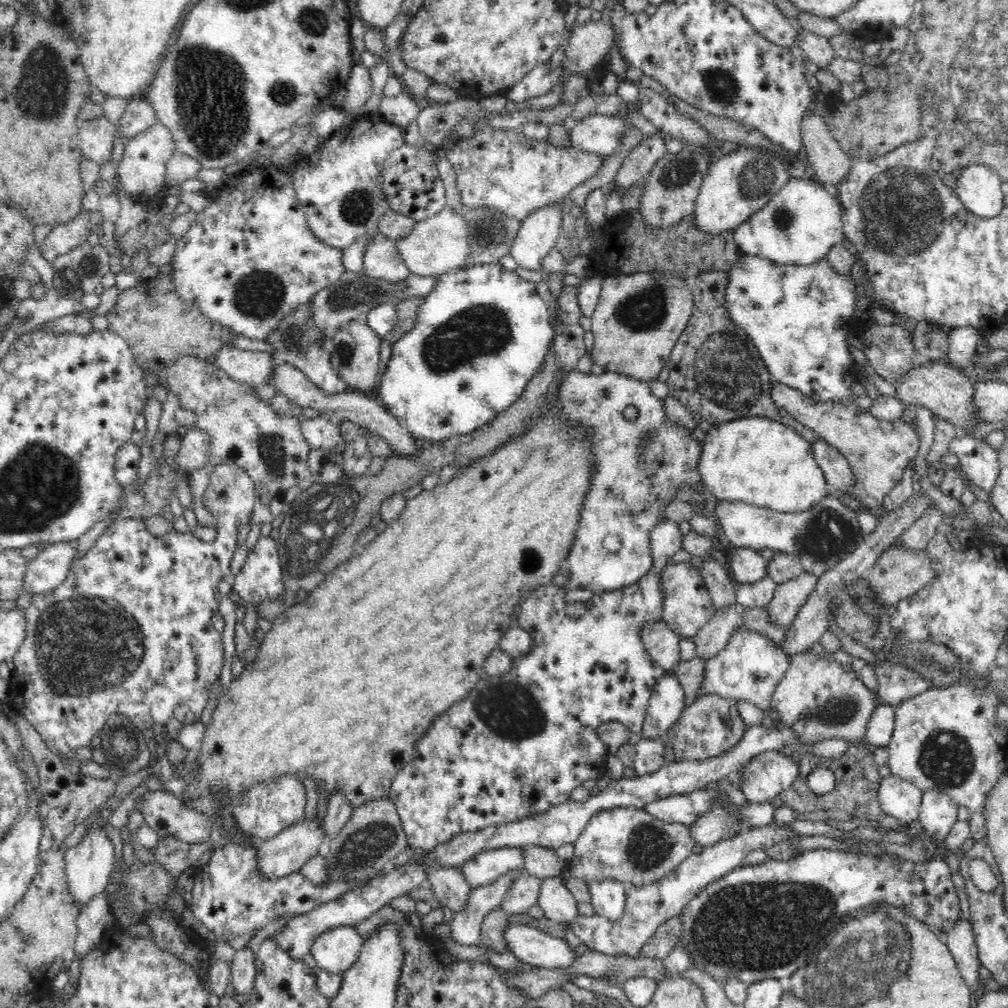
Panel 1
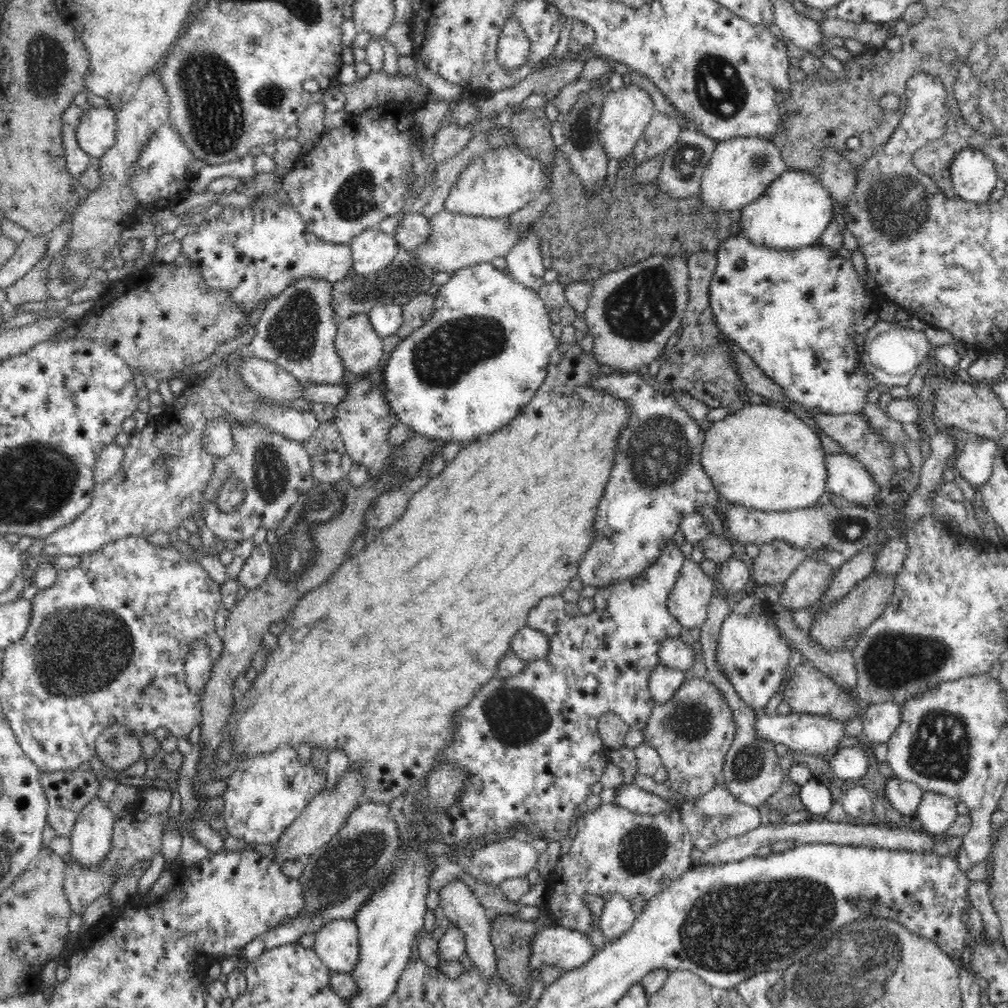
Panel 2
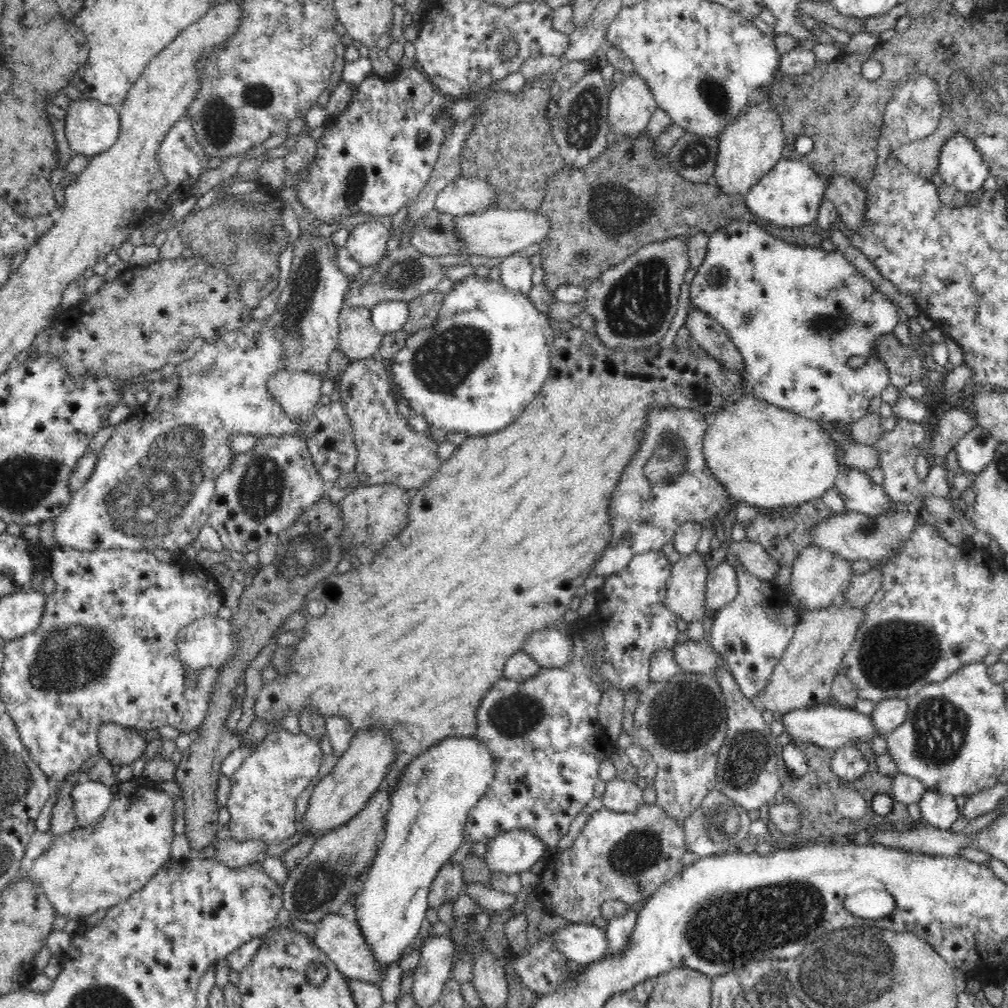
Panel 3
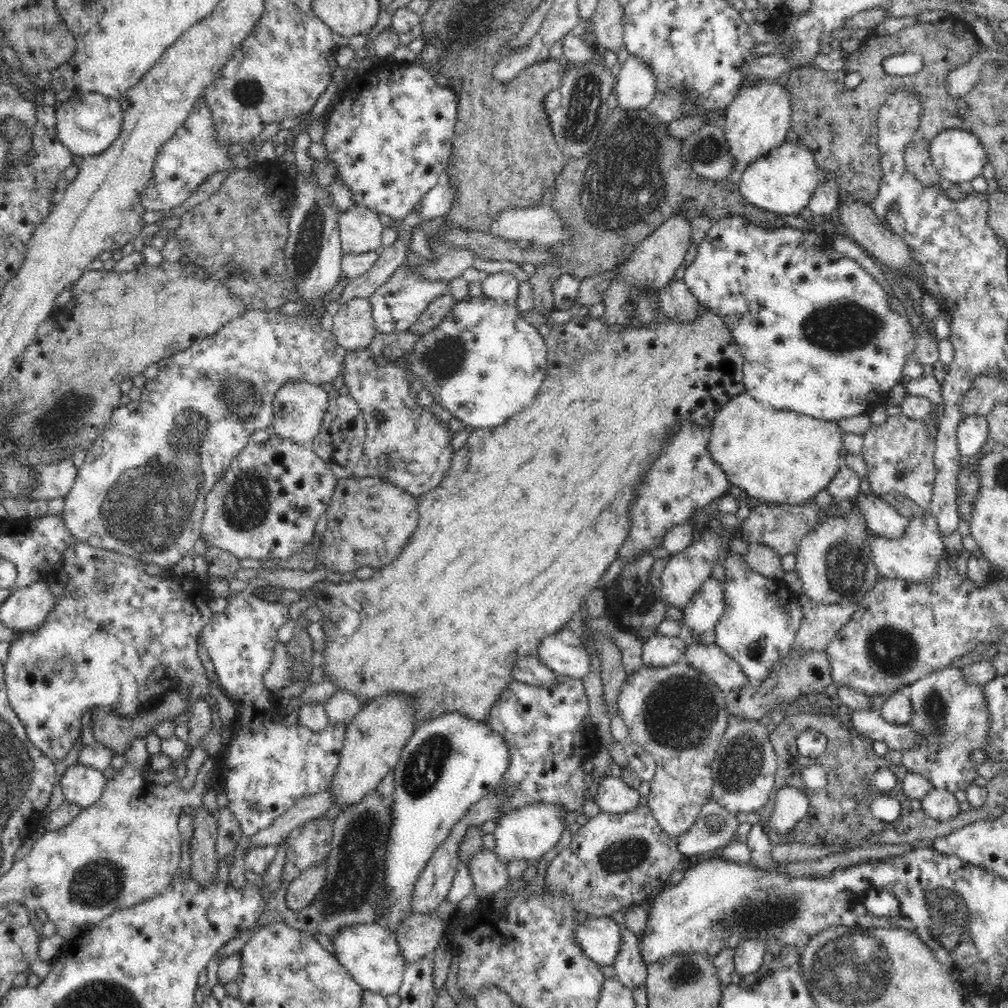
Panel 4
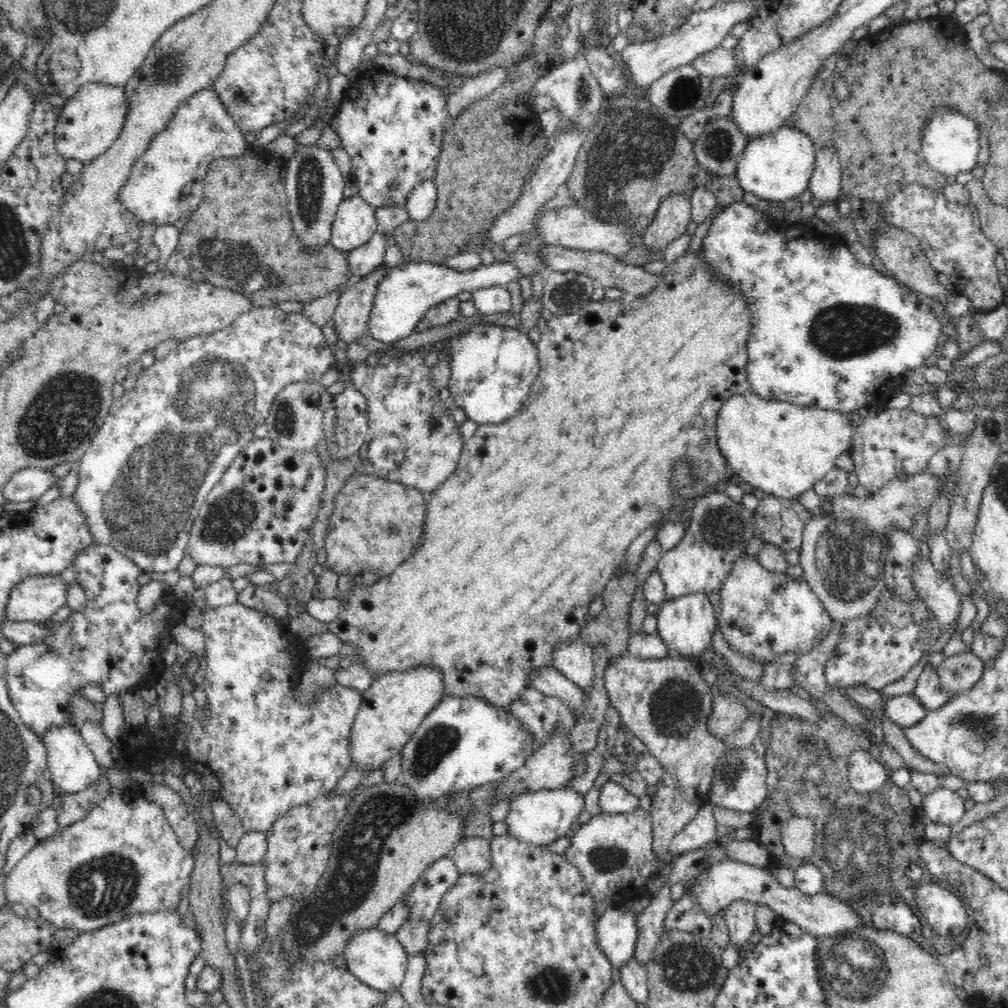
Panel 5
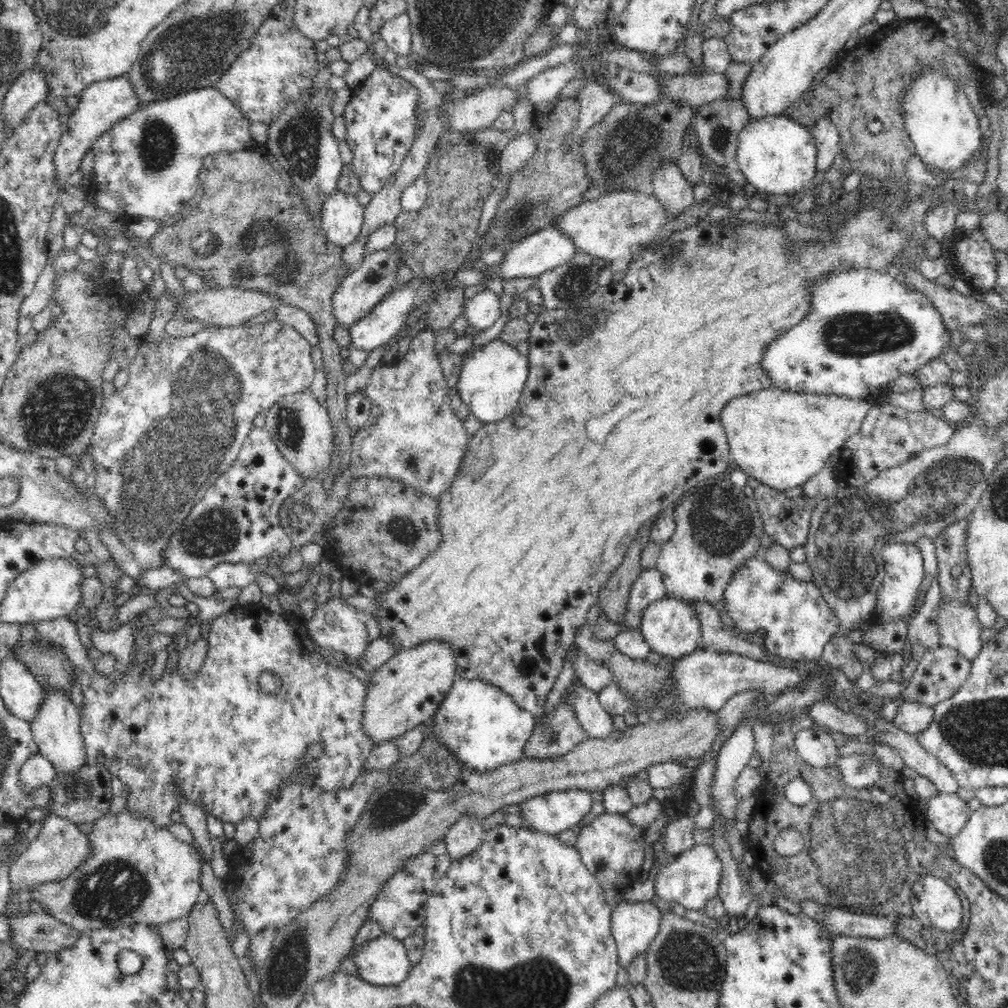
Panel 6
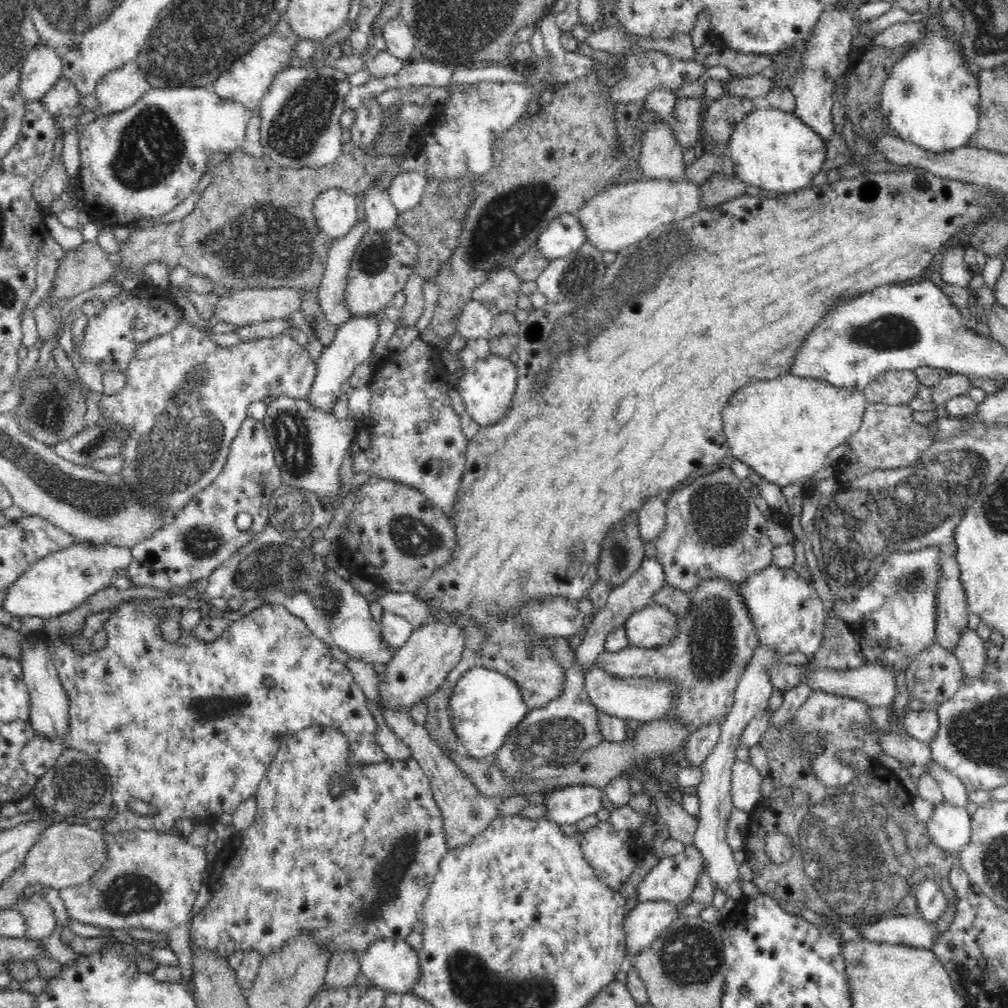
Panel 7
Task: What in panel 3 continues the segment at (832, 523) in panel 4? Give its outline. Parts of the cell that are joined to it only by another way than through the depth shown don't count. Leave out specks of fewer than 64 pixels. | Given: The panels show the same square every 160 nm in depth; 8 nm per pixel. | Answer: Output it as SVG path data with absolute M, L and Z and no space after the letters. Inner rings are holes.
M810 543L802 549L792 566L790 590L800 601L800 606L806 609L828 609L835 601L842 597L852 582L852 569L850 561L834 553L829 554L828 549L820 548Z

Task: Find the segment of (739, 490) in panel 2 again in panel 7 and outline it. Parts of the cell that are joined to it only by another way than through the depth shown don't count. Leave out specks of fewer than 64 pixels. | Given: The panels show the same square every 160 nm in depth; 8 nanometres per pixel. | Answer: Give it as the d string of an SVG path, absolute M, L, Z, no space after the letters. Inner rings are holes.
M785 373L777 376L773 379L764 379L760 381L752 381L745 387L739 388L735 394L730 398L728 405L723 410L723 429L729 444L730 452L734 458L745 462L748 467L752 468L754 472L757 472L760 477L765 478L779 487L788 486L788 484L796 484L798 482L803 483L806 478L811 478L820 470L828 465L827 456L831 450L834 450L836 446L844 444L848 438L850 438L861 427L863 421L863 414L865 412L867 404L866 396L863 391L859 391L851 388L838 388L832 386L830 383L814 379L812 377L798 377L792 375L792 373Z

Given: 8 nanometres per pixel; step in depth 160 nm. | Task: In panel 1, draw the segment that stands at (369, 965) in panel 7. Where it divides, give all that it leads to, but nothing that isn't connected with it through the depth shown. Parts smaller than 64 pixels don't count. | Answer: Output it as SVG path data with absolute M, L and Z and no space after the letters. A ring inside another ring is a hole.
M340 925L320 934L310 952L318 968L340 974L354 964L363 944L364 939L355 927Z

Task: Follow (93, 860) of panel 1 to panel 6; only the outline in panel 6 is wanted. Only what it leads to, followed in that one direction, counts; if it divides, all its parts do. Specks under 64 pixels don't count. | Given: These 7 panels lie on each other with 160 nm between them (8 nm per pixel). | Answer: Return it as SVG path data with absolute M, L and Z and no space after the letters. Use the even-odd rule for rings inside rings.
M60 689L46 690L44 700L38 709L34 720L31 720L31 730L39 753L44 755L54 766L58 778L64 779L72 773L77 773L82 765L87 764L86 744L81 732L80 713L70 696Z

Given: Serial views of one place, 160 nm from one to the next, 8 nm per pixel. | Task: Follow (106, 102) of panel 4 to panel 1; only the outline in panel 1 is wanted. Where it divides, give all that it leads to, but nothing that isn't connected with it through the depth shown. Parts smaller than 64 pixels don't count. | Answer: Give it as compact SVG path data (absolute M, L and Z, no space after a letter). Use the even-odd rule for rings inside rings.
M106 116L84 120L77 140L84 160L100 166L112 160L116 128Z

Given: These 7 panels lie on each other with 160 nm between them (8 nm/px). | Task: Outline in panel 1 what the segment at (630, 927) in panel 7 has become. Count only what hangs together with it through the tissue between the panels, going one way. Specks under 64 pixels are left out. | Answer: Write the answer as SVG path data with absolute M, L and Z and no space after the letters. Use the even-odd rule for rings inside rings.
M510 924L504 939L510 951L526 965L558 969L570 966L577 959L568 941L525 924Z

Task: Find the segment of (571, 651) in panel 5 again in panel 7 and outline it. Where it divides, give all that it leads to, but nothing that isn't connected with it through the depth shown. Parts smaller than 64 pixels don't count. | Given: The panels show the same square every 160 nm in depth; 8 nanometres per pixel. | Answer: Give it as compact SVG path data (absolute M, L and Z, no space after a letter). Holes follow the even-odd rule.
M720 577L703 580L689 595L692 608L687 618L678 618L676 638L664 646L654 648L626 647L616 652L602 652L596 664L613 676L620 678L650 678L669 682L677 686L677 701L664 713L667 720L679 720L690 733L697 732L710 722L724 722L732 708L735 690L744 669L749 664L754 649L759 644L758 634L750 617L749 609L740 591L730 581Z

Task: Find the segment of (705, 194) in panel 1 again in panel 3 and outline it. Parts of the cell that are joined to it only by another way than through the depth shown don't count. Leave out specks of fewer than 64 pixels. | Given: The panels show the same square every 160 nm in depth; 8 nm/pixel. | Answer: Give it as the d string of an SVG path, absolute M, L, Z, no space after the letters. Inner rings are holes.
M769 99L751 104L736 120L730 121L720 134L712 183L716 184L723 194L744 198L748 190L758 184L761 176L778 164L778 160L783 157L785 144L781 117L772 109Z

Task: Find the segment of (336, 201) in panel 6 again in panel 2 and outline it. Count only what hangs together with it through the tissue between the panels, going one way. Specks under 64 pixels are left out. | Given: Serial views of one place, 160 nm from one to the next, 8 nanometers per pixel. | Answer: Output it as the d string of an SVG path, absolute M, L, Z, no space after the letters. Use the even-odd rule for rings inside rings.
M378 226L363 230L351 242L352 272L366 276L391 266L398 254L395 236L384 233Z

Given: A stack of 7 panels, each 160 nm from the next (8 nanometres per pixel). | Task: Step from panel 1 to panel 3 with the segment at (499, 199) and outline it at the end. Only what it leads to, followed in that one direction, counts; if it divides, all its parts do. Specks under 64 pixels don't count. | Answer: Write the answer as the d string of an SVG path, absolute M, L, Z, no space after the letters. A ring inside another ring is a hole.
M462 176L438 194L435 209L453 217L480 214L496 205L498 193L486 181L468 180Z

